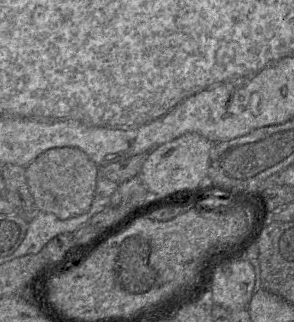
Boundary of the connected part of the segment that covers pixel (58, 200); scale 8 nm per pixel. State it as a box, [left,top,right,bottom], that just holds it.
[25,148,99,220]

